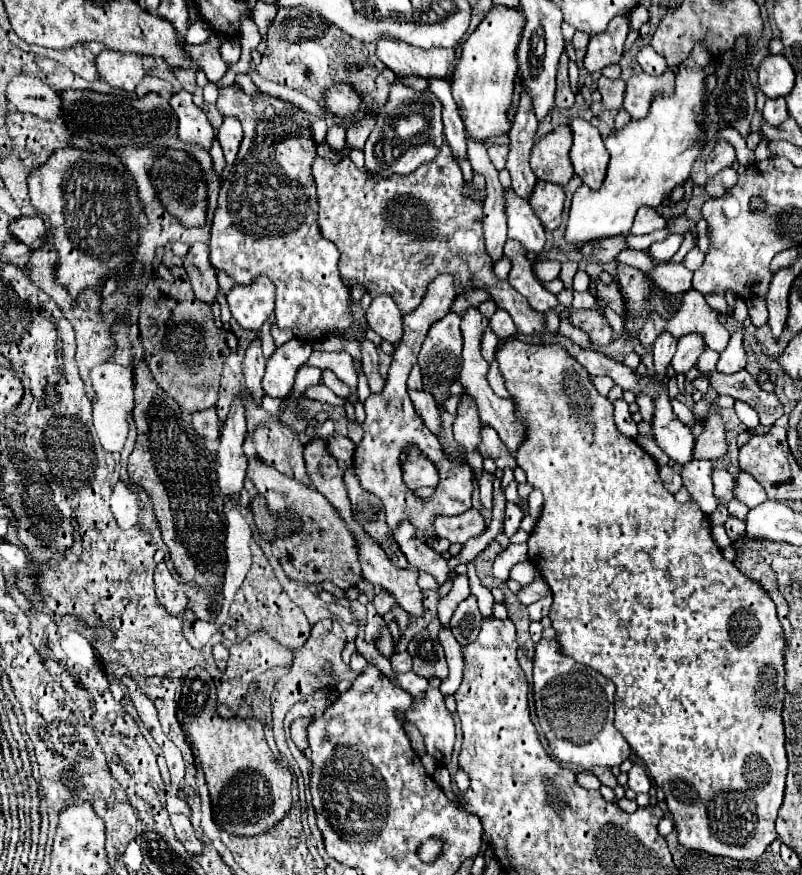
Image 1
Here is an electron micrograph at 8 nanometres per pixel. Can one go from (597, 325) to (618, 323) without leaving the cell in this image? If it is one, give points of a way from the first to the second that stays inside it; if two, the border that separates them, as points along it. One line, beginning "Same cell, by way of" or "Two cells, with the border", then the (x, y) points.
Two cells, with the border (600, 311), (601, 314), (603, 314), (603, 316), (608, 320), (610, 327), (613, 329), (614, 336)

